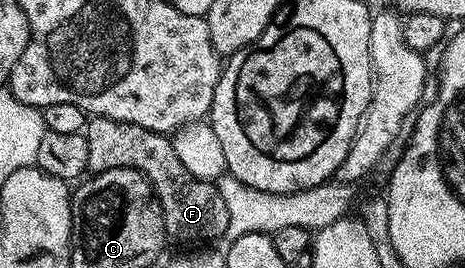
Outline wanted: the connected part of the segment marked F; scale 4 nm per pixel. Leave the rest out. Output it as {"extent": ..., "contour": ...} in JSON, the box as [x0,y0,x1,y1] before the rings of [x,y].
{"extent":[85,117,229,243],"contour":[[[91,117],[87,122],[85,136],[89,143],[88,170],[92,174],[110,169],[135,169],[146,175],[155,188],[155,198],[163,212],[163,222],[168,238],[174,241],[193,241],[189,243],[215,243],[215,240],[226,234],[229,227],[229,211],[225,211],[225,199],[221,199],[218,184],[209,181],[198,181],[189,171],[185,171],[185,163],[177,159],[175,142],[170,136],[149,131],[145,127],[137,127],[137,123],[125,123],[108,117]]]}

